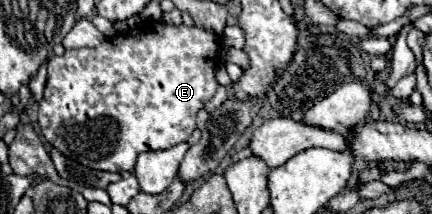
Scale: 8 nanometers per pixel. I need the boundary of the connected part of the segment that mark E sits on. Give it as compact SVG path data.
M164 22L140 24L130 32L104 40L96 48L66 50L64 56L48 60L48 82L38 110L38 124L46 142L92 170L132 172L136 156L148 150L168 150L186 142L196 128L196 112L214 96L218 82L214 68L218 64L220 38L202 28L168 26Z

